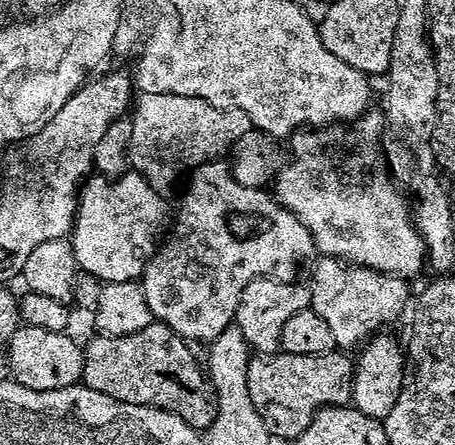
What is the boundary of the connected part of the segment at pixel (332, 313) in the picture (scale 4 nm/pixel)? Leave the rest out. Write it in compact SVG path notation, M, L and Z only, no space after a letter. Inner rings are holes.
M318 257L312 263L313 279L308 279L309 304L323 316L338 347L360 347L370 336L378 333L388 322L393 322L405 310L409 298L406 279L395 274L381 274L365 266L344 264L335 258ZM318 261L318 262L317 262ZM317 262L317 263L316 263ZM314 265L314 266L313 266Z

